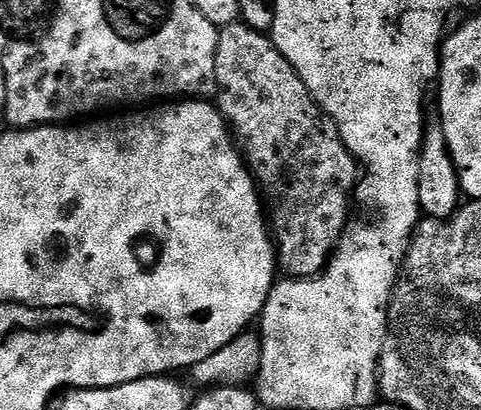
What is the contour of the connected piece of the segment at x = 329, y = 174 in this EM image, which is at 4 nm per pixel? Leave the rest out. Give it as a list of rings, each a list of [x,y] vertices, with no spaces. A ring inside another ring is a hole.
[[[240,21],[220,28],[217,32],[215,77],[216,106],[229,124],[233,138],[245,156],[245,164],[263,196],[280,270],[294,279],[320,275],[333,258],[341,234],[351,222],[349,202],[355,199],[355,188],[359,183],[357,160],[347,145],[343,145],[343,137],[333,118],[313,100],[299,73],[291,69],[287,57],[279,53],[266,32],[251,29]]]

